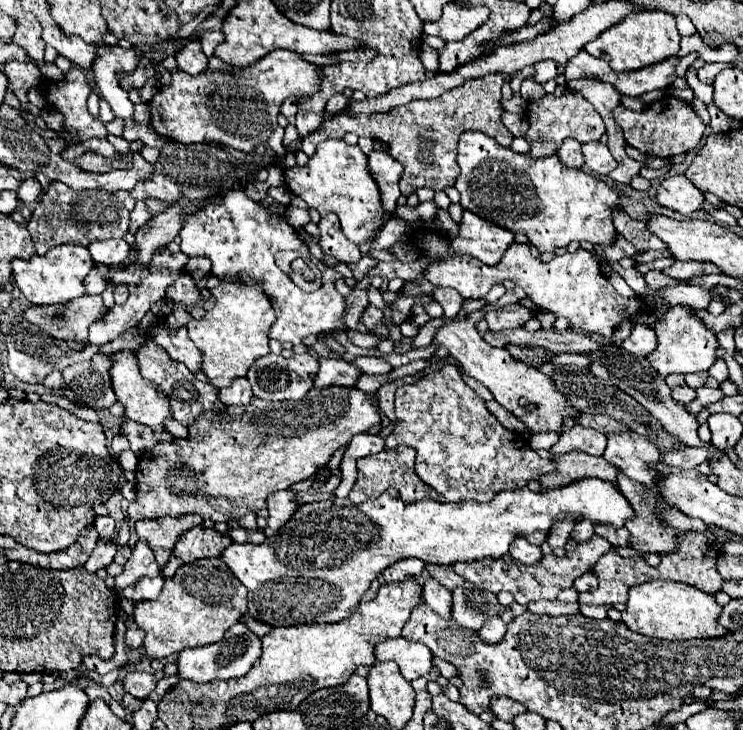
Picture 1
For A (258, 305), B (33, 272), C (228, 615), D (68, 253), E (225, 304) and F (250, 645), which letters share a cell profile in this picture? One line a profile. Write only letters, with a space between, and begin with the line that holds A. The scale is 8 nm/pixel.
A E
B D
C
F

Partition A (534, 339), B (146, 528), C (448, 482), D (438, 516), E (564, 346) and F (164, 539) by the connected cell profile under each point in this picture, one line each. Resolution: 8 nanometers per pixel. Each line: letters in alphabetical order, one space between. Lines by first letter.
A E
B F
C
D

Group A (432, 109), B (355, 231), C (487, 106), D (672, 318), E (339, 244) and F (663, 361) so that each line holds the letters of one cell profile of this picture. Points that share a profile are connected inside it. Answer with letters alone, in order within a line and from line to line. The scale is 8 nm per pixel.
A C
B
D F
E

